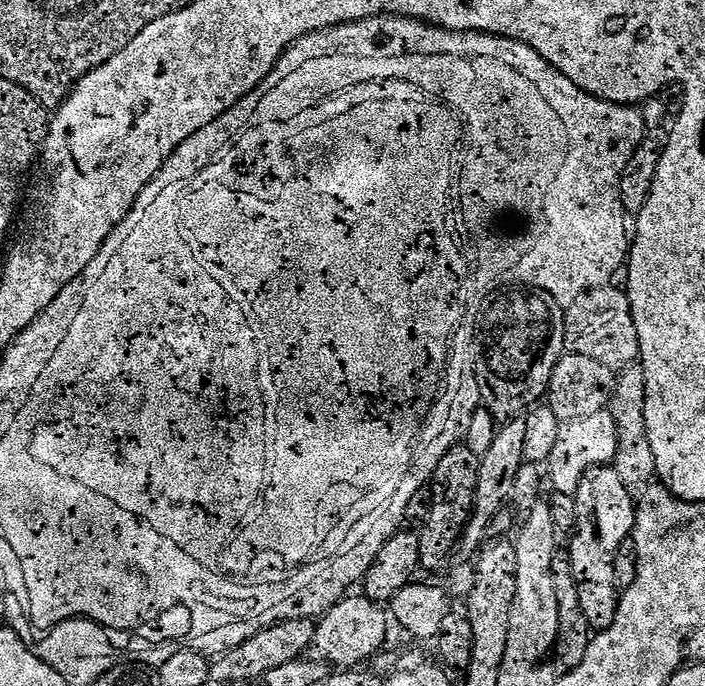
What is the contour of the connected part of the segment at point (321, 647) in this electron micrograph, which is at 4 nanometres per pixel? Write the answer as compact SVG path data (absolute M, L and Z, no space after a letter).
M349 594L319 617L311 651L315 659L340 670L352 670L368 660L388 640L390 616L381 605L363 594Z

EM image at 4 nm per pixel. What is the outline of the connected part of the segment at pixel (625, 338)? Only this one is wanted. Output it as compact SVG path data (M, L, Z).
M609 286L595 288L583 292L573 304L567 305L564 314L564 347L574 355L585 355L603 366L613 370L623 370L629 364L635 364L640 358L640 343L638 342L638 326L634 326L634 314L628 301L628 293L623 287Z

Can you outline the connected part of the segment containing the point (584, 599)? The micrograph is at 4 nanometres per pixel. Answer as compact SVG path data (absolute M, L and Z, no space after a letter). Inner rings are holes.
M615 467L591 468L582 474L582 482L576 491L576 531L571 533L572 573L578 586L578 602L582 602L582 614L594 630L608 628L614 622L620 605L621 589L616 587L614 558L624 540L629 539L636 527L637 501L631 496L629 485L618 478Z

